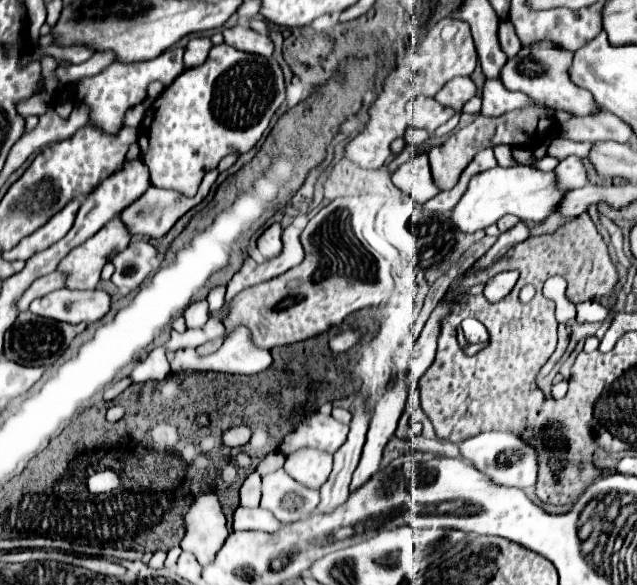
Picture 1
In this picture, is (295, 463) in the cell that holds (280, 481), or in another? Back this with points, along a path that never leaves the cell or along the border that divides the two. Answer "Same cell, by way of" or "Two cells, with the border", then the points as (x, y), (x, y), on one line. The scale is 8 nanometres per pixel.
Two cells, with the border (284, 468), (298, 483), (301, 483), (304, 487), (313, 488), (313, 490), (319, 491)

